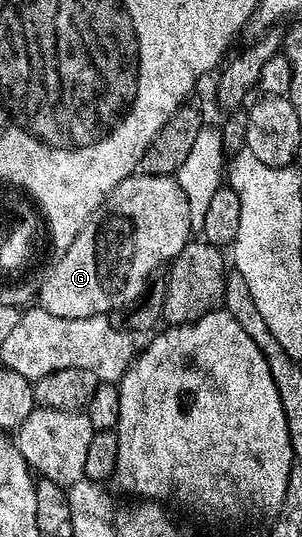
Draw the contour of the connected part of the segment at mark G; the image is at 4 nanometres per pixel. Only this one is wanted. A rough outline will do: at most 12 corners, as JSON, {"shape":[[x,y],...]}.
{"shape":[[129,176],[40,281],[63,319],[112,314],[191,239],[173,176]]}

